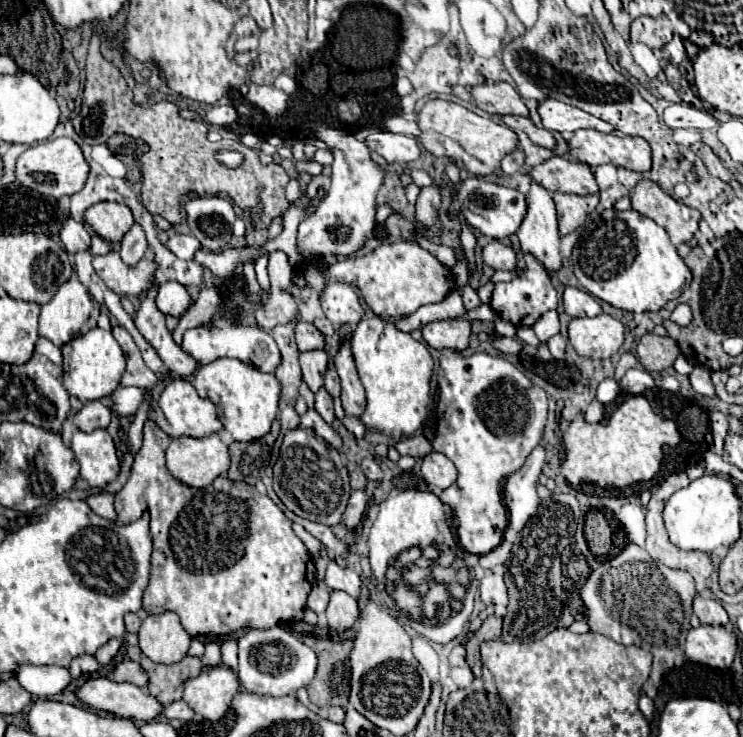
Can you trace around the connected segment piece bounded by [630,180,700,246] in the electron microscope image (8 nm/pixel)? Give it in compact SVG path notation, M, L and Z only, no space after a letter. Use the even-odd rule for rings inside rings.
M640 180L630 194L630 200L636 212L652 218L668 232L674 246L688 242L698 230L700 212L674 200L652 180Z

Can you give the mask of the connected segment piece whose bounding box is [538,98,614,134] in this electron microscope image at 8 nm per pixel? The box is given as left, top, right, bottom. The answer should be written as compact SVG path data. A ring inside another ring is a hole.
M546 98L538 106L542 124L546 130L556 130L556 132L575 132L576 130L598 130L610 134L614 130L612 124L576 108L570 104L564 104L554 98Z

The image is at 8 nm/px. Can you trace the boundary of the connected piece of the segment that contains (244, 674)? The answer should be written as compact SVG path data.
M276 626L270 630L248 630L238 640L238 678L240 684L260 696L288 696L298 688L308 686L316 672L316 654L302 644L288 628Z

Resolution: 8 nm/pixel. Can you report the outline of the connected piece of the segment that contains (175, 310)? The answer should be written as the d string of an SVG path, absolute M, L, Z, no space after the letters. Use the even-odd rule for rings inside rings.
M164 282L158 288L156 294L156 308L162 314L172 314L176 318L180 318L190 306L190 296L186 292L186 288L182 288L176 282Z

